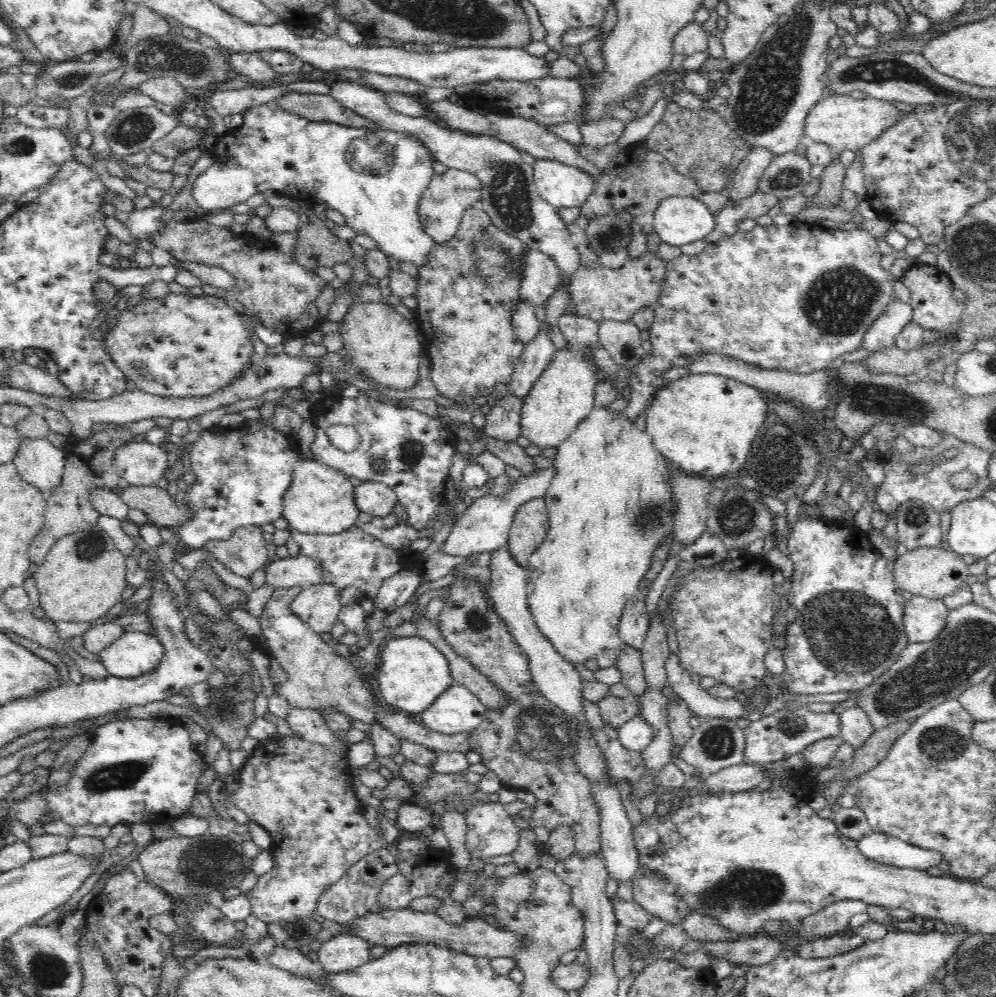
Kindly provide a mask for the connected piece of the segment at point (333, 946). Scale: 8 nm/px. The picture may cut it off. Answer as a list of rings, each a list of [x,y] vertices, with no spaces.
[[[356,934],[335,935],[316,947],[321,967],[330,971],[355,970],[372,959],[368,941]]]

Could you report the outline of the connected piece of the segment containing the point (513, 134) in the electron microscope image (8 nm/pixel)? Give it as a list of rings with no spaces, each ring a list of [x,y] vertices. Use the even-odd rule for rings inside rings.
[[[448,99],[438,101],[425,101],[423,103],[426,110],[426,117],[437,122],[442,122],[446,129],[454,132],[462,132],[468,135],[485,136],[486,138],[495,138],[500,142],[504,142],[513,146],[516,150],[530,154],[535,159],[553,160],[564,164],[576,165],[580,168],[590,171],[596,178],[601,174],[601,171],[587,162],[579,153],[578,149],[568,141],[558,137],[554,132],[548,130],[548,127],[541,127],[532,120],[524,120],[523,118],[510,115],[496,115],[496,113],[482,114],[470,109],[465,105],[459,106],[450,102]]]

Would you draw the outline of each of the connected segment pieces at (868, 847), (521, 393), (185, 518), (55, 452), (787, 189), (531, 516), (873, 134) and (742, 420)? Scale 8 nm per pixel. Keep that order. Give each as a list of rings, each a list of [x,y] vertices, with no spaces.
[[[873,831],[858,844],[860,851],[872,859],[904,868],[928,870],[946,860],[938,849],[920,848],[884,832]]]
[[[546,324],[543,327],[541,338],[530,344],[530,347],[526,347],[518,359],[508,384],[509,392],[522,405],[524,405],[524,400],[530,396],[529,392],[534,388],[536,380],[542,376],[553,353],[556,352],[545,329]]]
[[[131,486],[120,496],[130,508],[142,510],[149,518],[149,522],[159,527],[182,527],[198,518],[198,513],[181,497],[176,498],[166,489],[156,488],[156,486]]]
[[[48,439],[27,440],[13,460],[22,480],[36,487],[47,499],[64,485],[66,456]]]
[[[795,152],[776,155],[756,181],[754,193],[774,196],[779,202],[804,194],[812,180],[811,166],[806,157]]]
[[[536,497],[521,504],[514,513],[508,545],[524,568],[529,556],[544,542],[550,521],[546,499]]]
[[[836,92],[824,96],[809,110],[804,132],[807,142],[823,142],[833,153],[843,150],[858,152],[875,143],[890,128],[898,126],[902,120],[906,120],[906,116],[907,114],[890,101],[868,94],[865,98],[853,98],[850,94]]]
[[[690,372],[677,380],[659,383],[646,412],[646,431],[653,440],[653,447],[661,452],[668,461],[683,471],[693,472],[700,477],[727,475],[747,462],[748,454],[754,446],[762,426],[770,414],[770,400],[759,388],[715,374]]]

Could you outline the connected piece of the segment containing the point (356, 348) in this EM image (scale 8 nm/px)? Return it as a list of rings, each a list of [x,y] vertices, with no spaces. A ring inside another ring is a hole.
[[[357,301],[346,314],[341,327],[339,333],[344,339],[344,349],[364,374],[388,389],[410,392],[416,388],[420,382],[420,362],[425,344],[418,330],[414,330],[404,315],[389,304]]]

